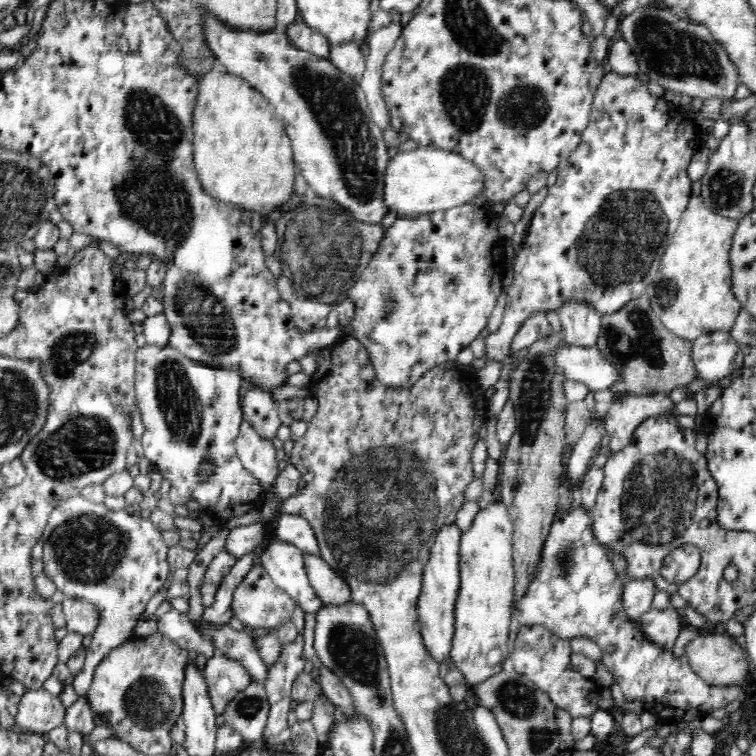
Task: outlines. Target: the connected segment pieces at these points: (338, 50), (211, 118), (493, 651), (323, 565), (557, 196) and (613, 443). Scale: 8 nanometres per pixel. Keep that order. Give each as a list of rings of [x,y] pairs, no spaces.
[[[354,42],[331,45],[328,59],[340,72],[353,79],[359,81],[363,77],[366,61],[360,45]]]
[[[221,66],[210,68],[199,80],[198,93],[192,108],[192,148],[195,172],[204,192],[218,201],[249,209],[263,217],[288,202],[294,192],[297,168],[293,149],[285,125],[266,97],[248,84],[237,73],[225,71]]]
[[[505,504],[480,508],[472,528],[459,541],[460,586],[455,601],[455,632],[449,657],[473,689],[503,670],[509,657],[510,624],[514,611],[513,521]]]
[[[303,553],[303,556],[305,571],[318,599],[332,607],[346,606],[352,600],[348,583],[322,557],[314,553]]]
[[[608,70],[600,80],[594,92],[593,104],[591,105],[590,119],[587,127],[581,133],[582,137],[579,146],[558,166],[558,180],[554,186],[548,188],[548,193],[534,213],[531,224],[527,228],[524,236],[523,248],[516,255],[513,266],[513,281],[507,290],[507,301],[504,310],[504,322],[497,331],[490,333],[486,341],[487,360],[502,361],[506,358],[511,347],[511,342],[520,330],[522,323],[534,314],[546,314],[550,310],[560,312],[560,308],[566,302],[584,302],[587,306],[592,306],[600,315],[612,315],[618,309],[625,306],[629,300],[640,298],[645,294],[646,287],[654,280],[666,246],[670,243],[671,236],[674,234],[682,213],[686,210],[692,195],[692,180],[688,178],[688,167],[690,160],[698,151],[701,140],[701,130],[693,120],[684,119],[680,113],[680,106],[676,107],[668,103],[664,97],[653,96],[648,91],[646,84],[642,84],[635,75],[621,76]]]
[[[667,393],[658,395],[630,395],[613,403],[605,417],[608,447],[612,453],[630,444],[635,428],[647,417],[672,414],[674,401]]]

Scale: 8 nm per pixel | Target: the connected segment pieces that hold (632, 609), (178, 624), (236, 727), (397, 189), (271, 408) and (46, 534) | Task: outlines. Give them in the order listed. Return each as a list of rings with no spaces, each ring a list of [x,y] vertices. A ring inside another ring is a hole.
[[[634,579],[625,584],[622,594],[622,605],[628,619],[635,624],[648,610],[650,610],[653,598],[658,590],[649,580]]]
[[[170,610],[157,620],[158,631],[181,645],[191,654],[202,654],[206,659],[213,658],[215,646],[213,641],[198,632],[188,619],[187,614],[181,614],[178,610]]]
[[[262,682],[248,684],[228,703],[223,716],[225,723],[250,745],[263,738],[268,721],[270,703]]]
[[[419,146],[411,152],[398,152],[387,162],[387,170],[384,173],[383,180],[383,202],[390,209],[396,210],[398,217],[407,219],[414,219],[420,215],[454,208],[455,205],[468,204],[483,192],[480,174],[482,172],[476,169],[474,163],[446,150]]]
[[[258,387],[246,390],[241,403],[243,415],[249,423],[259,432],[262,438],[272,440],[281,425],[277,402],[271,394]]]
[[[80,494],[62,500],[49,514],[40,540],[43,545],[43,574],[52,579],[55,587],[71,599],[91,602],[100,612],[100,624],[92,636],[92,644],[87,648],[83,670],[73,680],[78,696],[86,697],[96,666],[118,645],[125,644],[134,637],[134,628],[142,619],[149,600],[166,583],[169,575],[167,552],[169,546],[162,532],[154,527],[140,512],[128,513],[125,509],[112,511],[102,503],[87,501]]]

